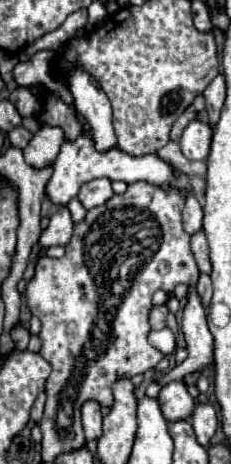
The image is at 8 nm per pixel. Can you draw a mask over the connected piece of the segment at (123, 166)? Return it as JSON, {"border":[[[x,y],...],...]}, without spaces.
{"border":[[[87,134],[79,136],[77,140],[73,140],[73,144],[63,144],[61,146],[61,152],[53,164],[53,174],[45,186],[45,194],[47,198],[53,202],[53,204],[59,204],[59,206],[67,206],[71,198],[77,196],[79,188],[89,182],[89,180],[95,180],[95,178],[109,178],[109,180],[121,180],[125,184],[133,184],[133,182],[149,182],[149,184],[155,184],[155,186],[161,186],[161,184],[169,184],[173,180],[173,168],[157,158],[155,154],[149,154],[149,156],[129,156],[127,152],[121,152],[119,148],[113,148],[113,152],[97,152],[93,148],[93,140],[89,140]]]}

